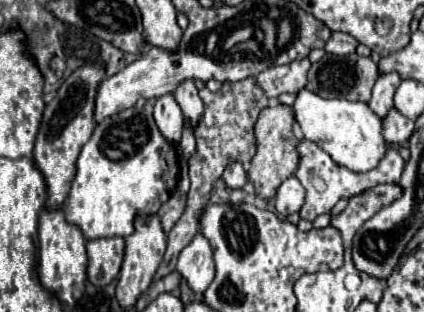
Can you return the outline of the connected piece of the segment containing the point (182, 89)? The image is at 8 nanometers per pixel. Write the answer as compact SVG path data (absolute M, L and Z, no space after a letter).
M182 80L172 94L178 106L182 108L184 118L190 120L192 126L196 126L200 120L200 112L202 112L202 100L198 96L198 88L194 86L194 80Z

